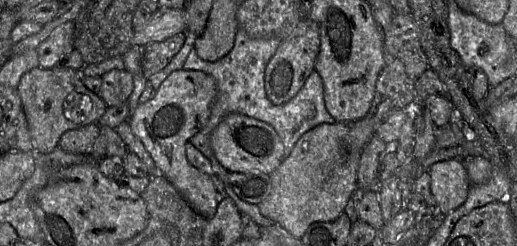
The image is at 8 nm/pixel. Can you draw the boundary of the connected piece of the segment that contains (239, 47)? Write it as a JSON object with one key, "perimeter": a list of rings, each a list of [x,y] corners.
{"perimeter":[[[239,28],[234,46],[227,55],[217,61],[209,62],[201,59],[195,49],[192,48],[182,66],[184,70],[202,71],[212,76],[217,83],[217,95],[211,106],[208,121],[200,131],[189,139],[189,143],[210,161],[214,172],[223,181],[226,195],[221,195],[221,198],[226,196],[231,198],[240,212],[250,216],[261,228],[276,223],[263,216],[258,205],[245,202],[234,193],[228,179],[229,171],[219,163],[211,147],[212,132],[231,113],[240,113],[264,121],[271,125],[281,138],[284,145],[283,159],[285,159],[305,132],[322,123],[332,124],[336,122],[326,109],[323,81],[316,70],[311,72],[300,91],[288,102],[282,105],[274,105],[268,99],[264,84],[265,69],[281,41],[282,39],[277,36],[251,38],[242,28]]]}

